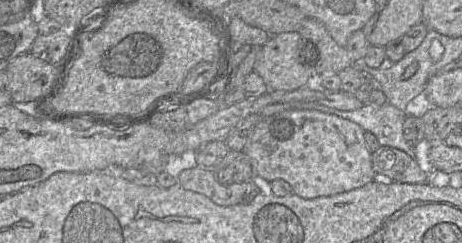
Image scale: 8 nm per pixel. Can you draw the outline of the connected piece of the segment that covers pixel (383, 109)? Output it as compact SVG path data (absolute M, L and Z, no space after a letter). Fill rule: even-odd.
M364 104L359 109L349 111L335 109L332 115L359 124L365 131L373 133L381 146L398 148L417 159L417 149L409 146L403 135L406 114L392 104Z

